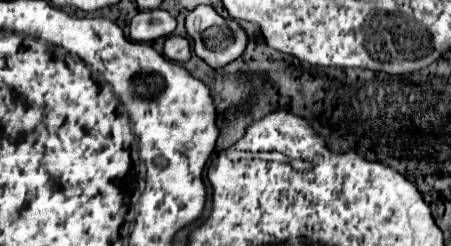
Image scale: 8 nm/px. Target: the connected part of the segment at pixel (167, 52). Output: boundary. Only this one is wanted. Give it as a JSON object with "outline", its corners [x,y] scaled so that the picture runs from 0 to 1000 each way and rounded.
{"outline":[[[373,146],[364,187],[359,187],[359,211],[381,252],[421,244],[421,179],[412,154],[399,154],[399,146]]]}

